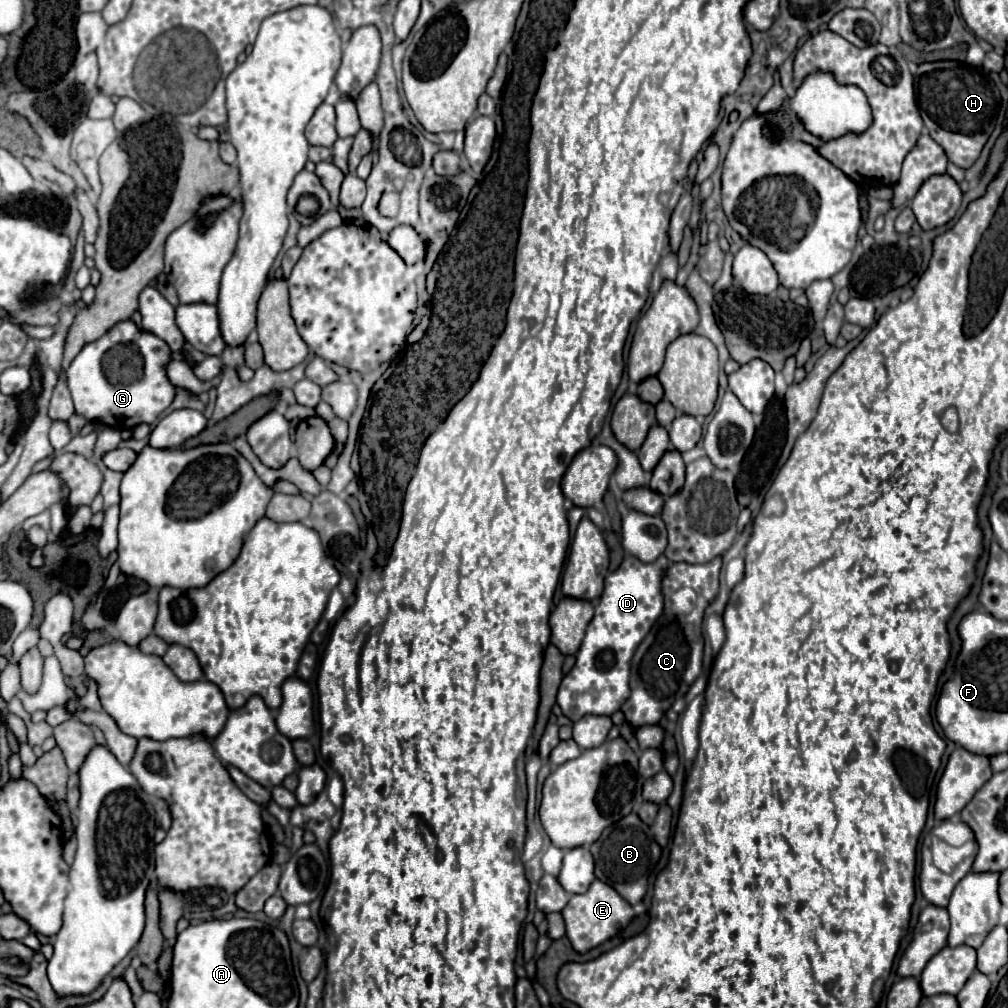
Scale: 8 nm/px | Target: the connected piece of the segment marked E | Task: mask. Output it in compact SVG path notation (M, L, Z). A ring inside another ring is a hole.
M595 880L589 886L589 892L571 896L567 906L561 910L561 916L565 922L565 936L569 938L573 950L577 954L585 954L587 950L613 938L619 932L619 928L625 928L629 924L629 920L635 916L635 912L631 908L631 904L627 900L623 900L609 884Z

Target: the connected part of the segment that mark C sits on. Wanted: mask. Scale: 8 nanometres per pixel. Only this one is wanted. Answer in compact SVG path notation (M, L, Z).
M657 622L651 632L647 634L647 638L639 644L637 652L635 652L635 658L631 662L631 696L629 700L621 706L621 712L625 714L625 720L629 726L633 728L639 728L639 726L645 726L645 724L659 724L661 716L671 708L671 704L685 696L689 686L695 682L695 678L701 674L701 664L703 664L703 642L701 638L695 640L695 652L693 652L693 646L685 640L683 632L681 632L683 626L679 626L679 622Z

